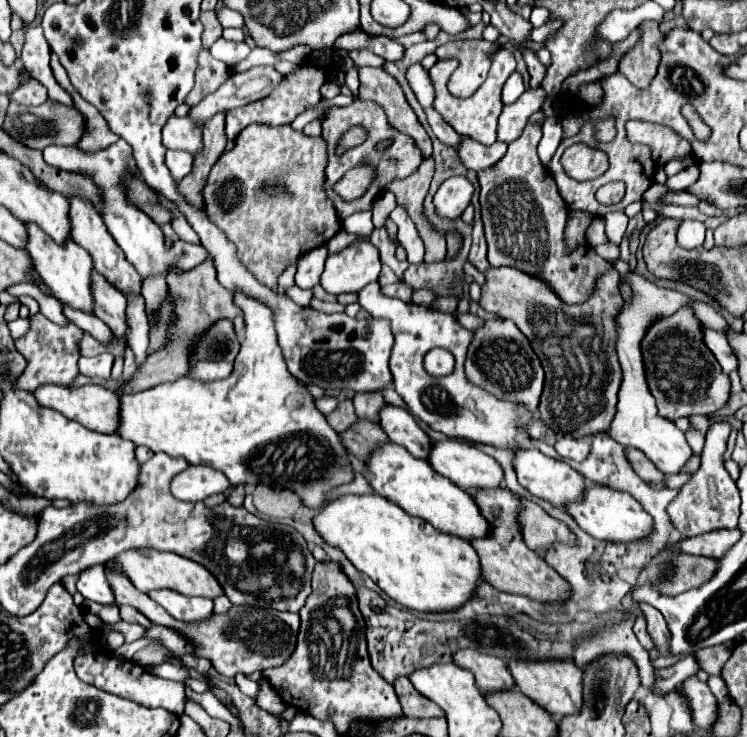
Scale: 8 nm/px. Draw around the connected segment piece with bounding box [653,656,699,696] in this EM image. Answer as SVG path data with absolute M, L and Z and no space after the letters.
M685 656L683 660L675 662L669 668L655 670L653 694L667 696L669 692L675 690L675 686L679 686L685 680L685 676L693 676L693 674L697 674L697 670L699 670L699 666L695 664L695 658L693 656Z

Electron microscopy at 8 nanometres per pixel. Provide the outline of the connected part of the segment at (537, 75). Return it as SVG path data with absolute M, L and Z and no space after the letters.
M525 50L523 52L523 58L525 58L525 64L527 64L527 72L529 72L529 86L531 88L537 88L541 86L541 80L545 78L545 66L539 62L537 54L531 52L531 50Z

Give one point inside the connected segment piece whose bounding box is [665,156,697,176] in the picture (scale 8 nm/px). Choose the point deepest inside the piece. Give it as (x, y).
(676, 166)

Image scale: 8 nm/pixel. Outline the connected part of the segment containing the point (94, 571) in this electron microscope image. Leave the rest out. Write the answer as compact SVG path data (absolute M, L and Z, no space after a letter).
M91 566L83 570L77 590L83 594L85 600L93 600L99 604L115 604L113 588L109 586L101 566Z

